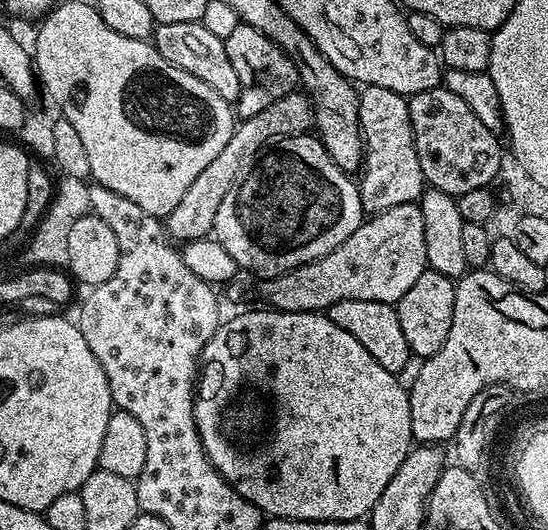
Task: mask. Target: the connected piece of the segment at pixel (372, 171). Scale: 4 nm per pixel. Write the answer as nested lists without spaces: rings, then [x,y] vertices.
[[[366,86],[358,94],[359,132],[367,153],[363,181],[358,182],[362,208],[368,214],[384,213],[389,207],[418,202],[425,188],[421,163],[415,150],[415,136],[407,106],[408,98],[385,87]]]

